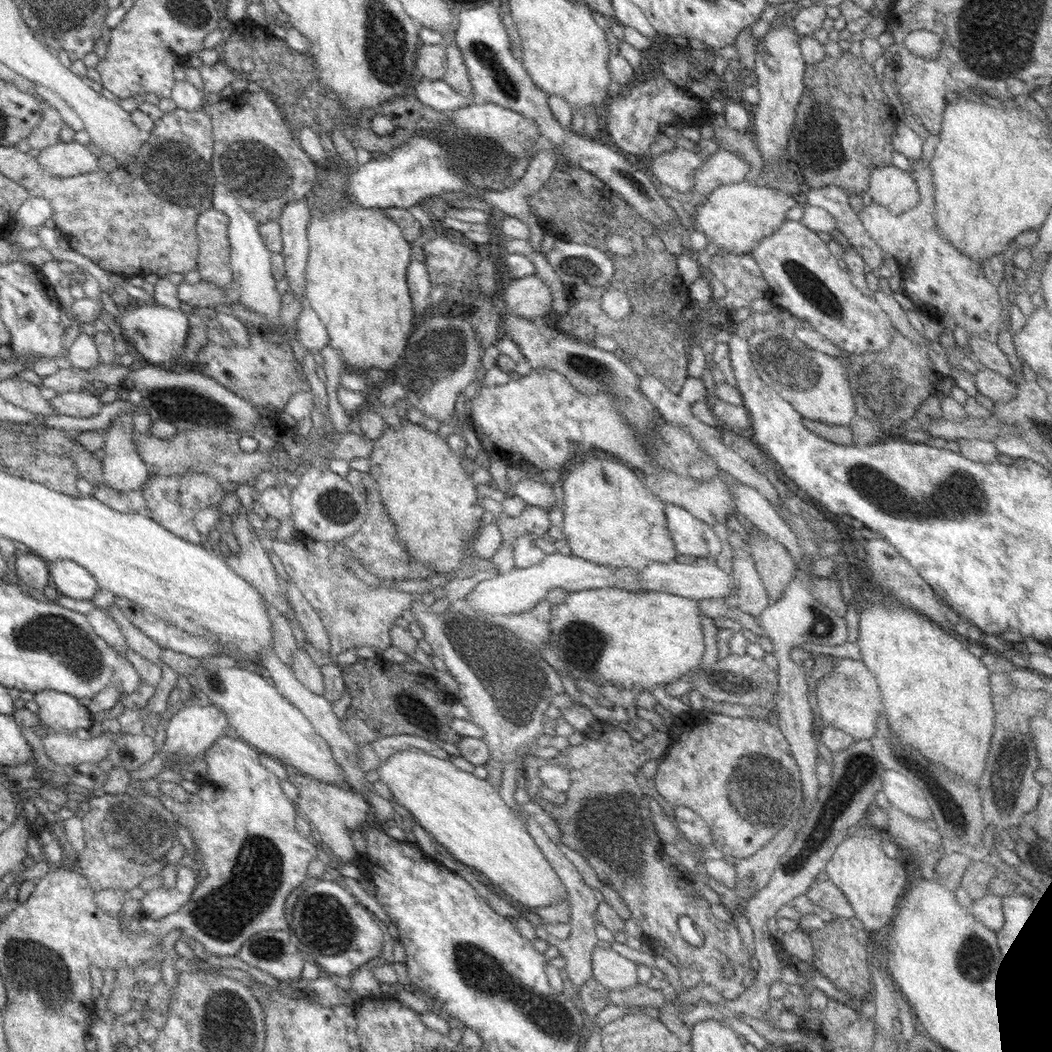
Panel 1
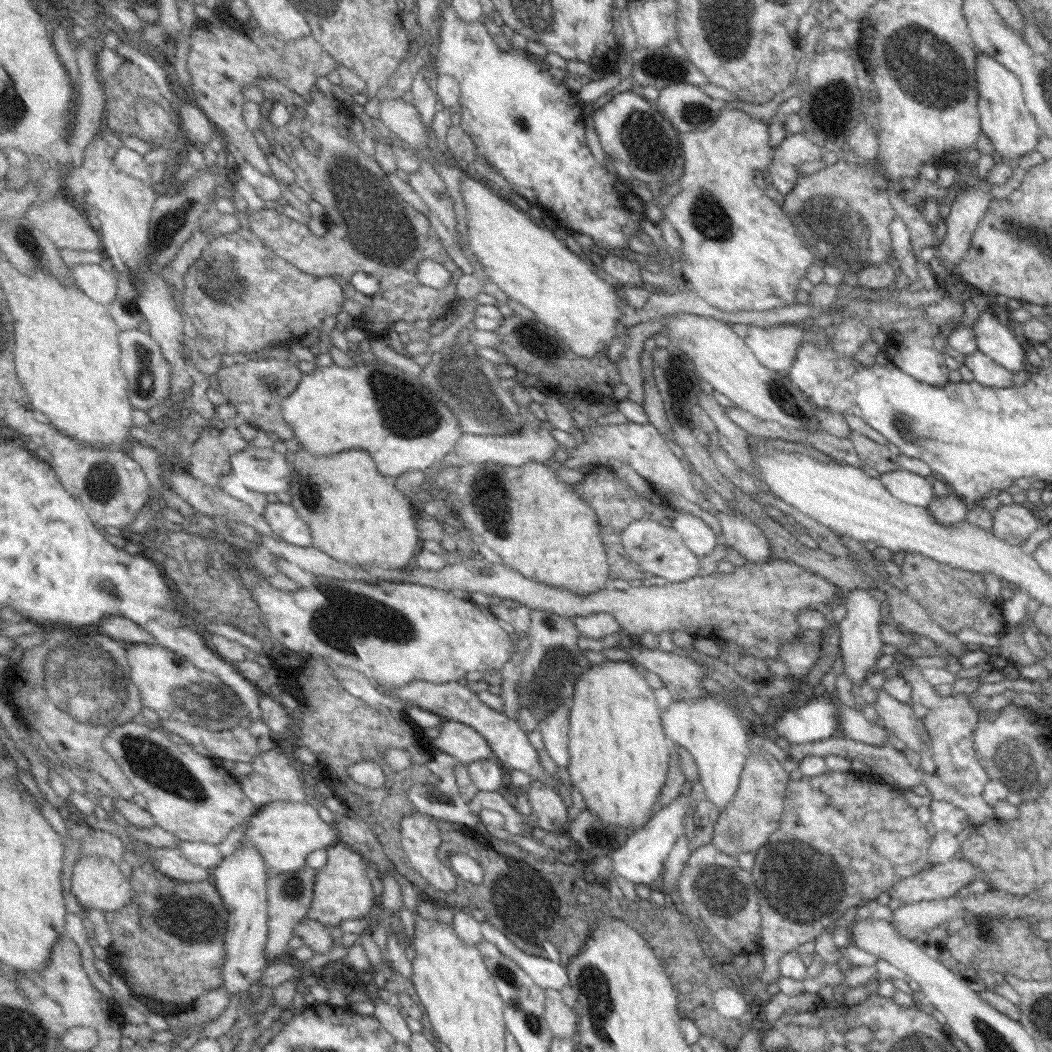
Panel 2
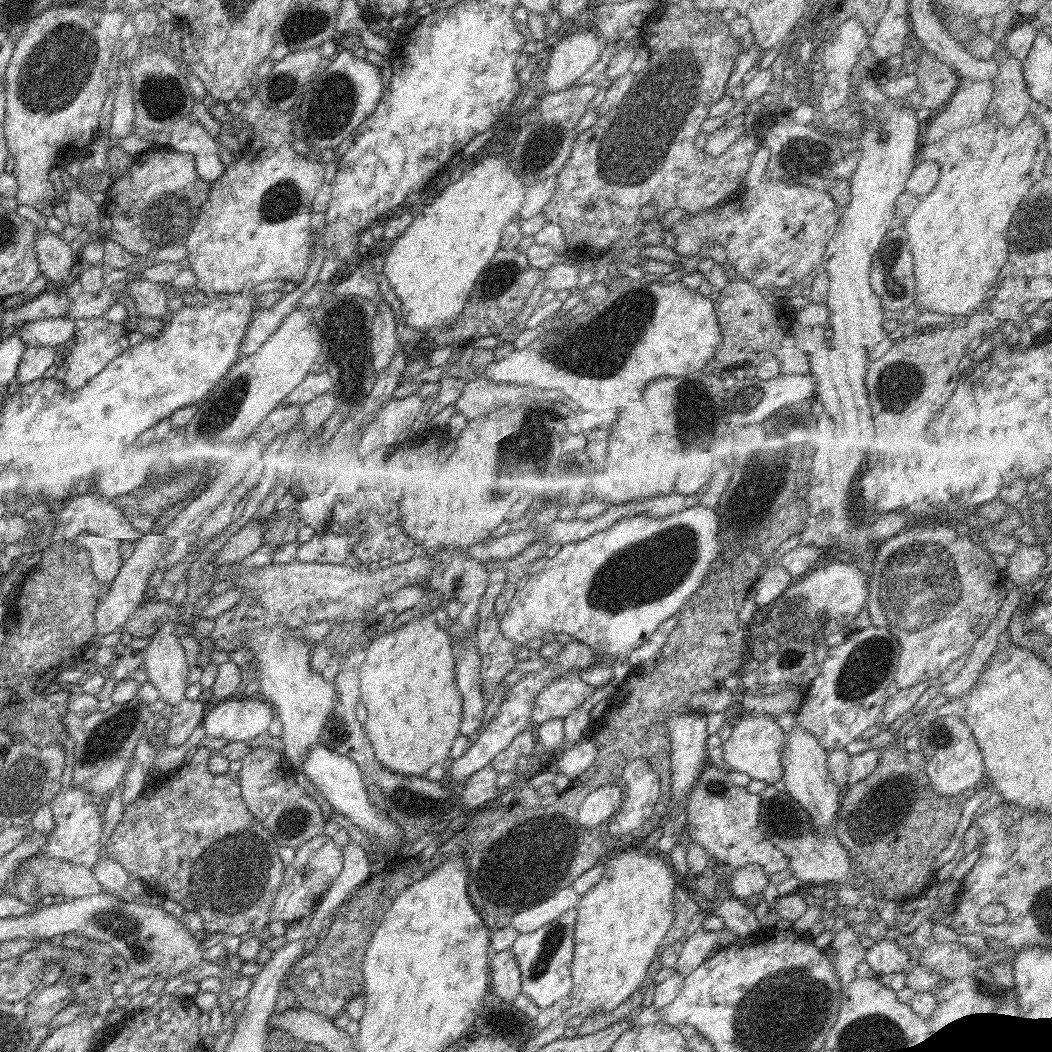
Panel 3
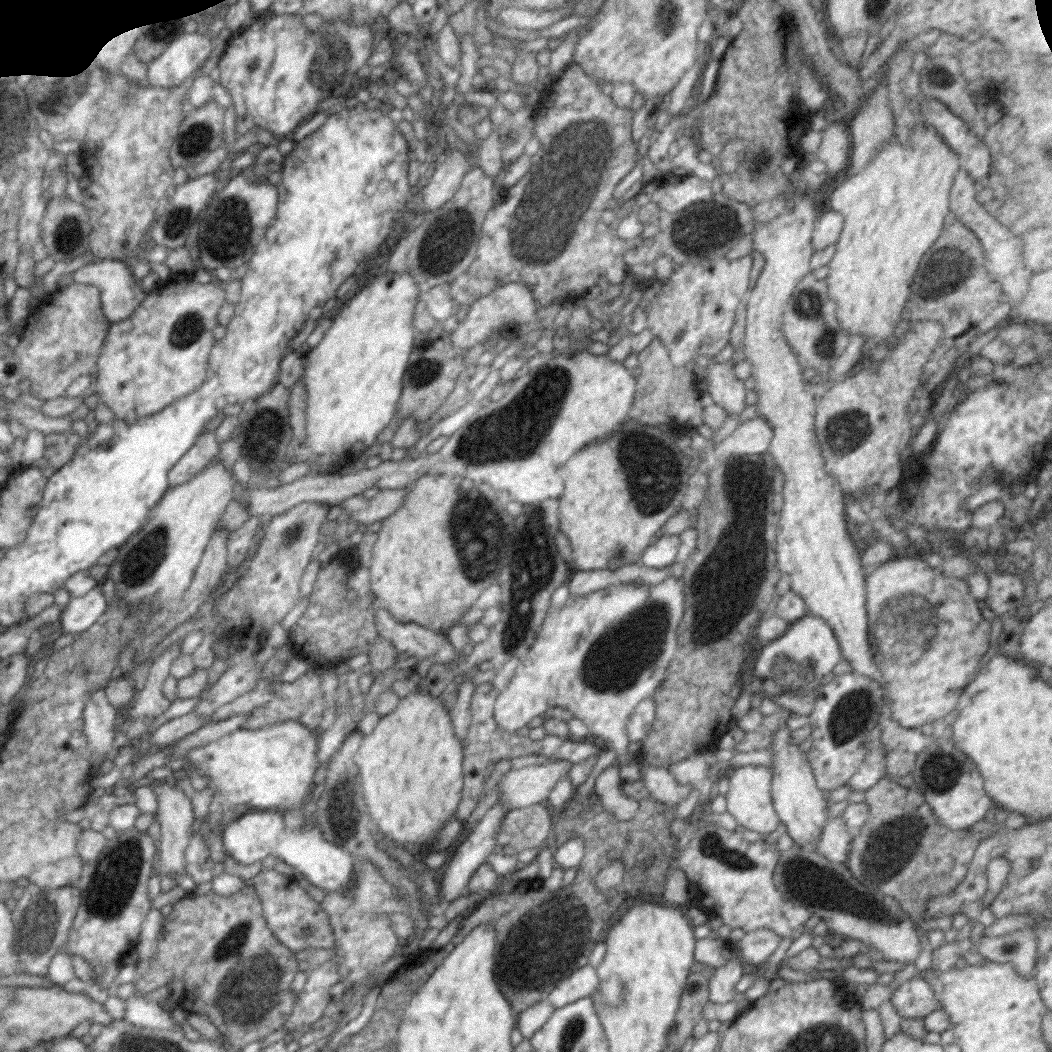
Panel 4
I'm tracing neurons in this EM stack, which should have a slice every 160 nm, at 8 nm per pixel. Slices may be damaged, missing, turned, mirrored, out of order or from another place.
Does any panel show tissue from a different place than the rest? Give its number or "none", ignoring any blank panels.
none

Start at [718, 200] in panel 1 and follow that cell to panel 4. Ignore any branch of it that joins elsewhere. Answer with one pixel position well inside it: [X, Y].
[748, 802]

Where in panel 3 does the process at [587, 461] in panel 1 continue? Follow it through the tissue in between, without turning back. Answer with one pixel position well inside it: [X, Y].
[664, 434]

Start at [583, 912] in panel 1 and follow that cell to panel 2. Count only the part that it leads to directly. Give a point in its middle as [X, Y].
[427, 102]

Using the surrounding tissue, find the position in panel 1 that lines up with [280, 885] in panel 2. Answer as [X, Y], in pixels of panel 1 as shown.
[741, 177]

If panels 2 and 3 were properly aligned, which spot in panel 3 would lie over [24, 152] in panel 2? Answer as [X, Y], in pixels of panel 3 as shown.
[985, 42]

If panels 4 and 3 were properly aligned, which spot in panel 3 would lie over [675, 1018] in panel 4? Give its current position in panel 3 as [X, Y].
[653, 949]

